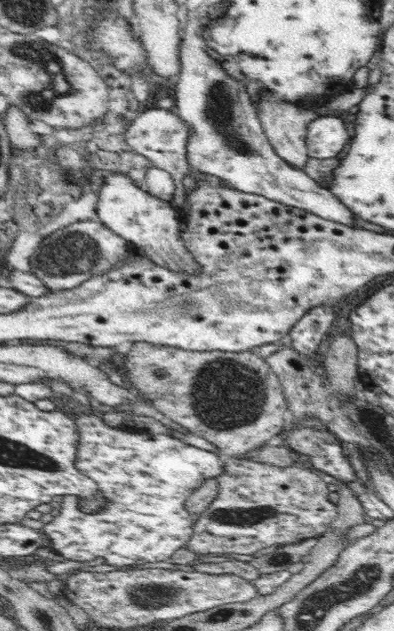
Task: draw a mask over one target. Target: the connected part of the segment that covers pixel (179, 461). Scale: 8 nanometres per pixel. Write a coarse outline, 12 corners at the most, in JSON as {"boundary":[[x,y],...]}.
{"boundary":[[78,426],[74,466],[106,503],[63,495],[44,525],[65,559],[169,561],[185,506],[224,461],[166,434]]}

